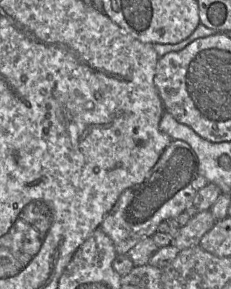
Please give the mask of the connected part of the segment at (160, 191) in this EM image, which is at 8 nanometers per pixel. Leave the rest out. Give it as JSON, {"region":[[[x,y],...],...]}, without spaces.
{"region":[[[172,140],[146,178],[123,191],[100,225],[113,241],[116,253],[127,254],[138,242],[152,237],[161,222],[176,219],[189,209],[197,193],[195,180],[198,174],[199,163],[191,146],[182,140]]]}

